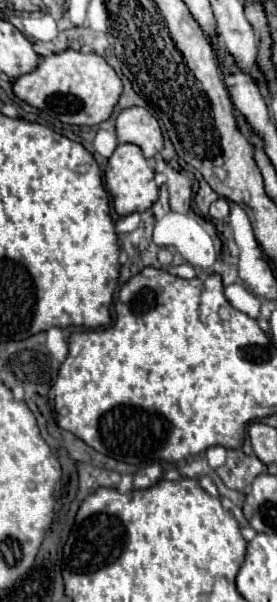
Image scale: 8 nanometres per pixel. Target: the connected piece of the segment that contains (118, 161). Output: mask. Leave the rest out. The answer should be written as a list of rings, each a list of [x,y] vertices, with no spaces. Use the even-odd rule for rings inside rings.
[[[124,143],[118,145],[108,159],[108,169],[106,169],[106,185],[114,201],[114,211],[124,217],[130,213],[142,213],[150,209],[156,199],[158,199],[158,187],[154,183],[154,171],[150,169],[146,157],[142,155],[142,149],[134,143]]]

